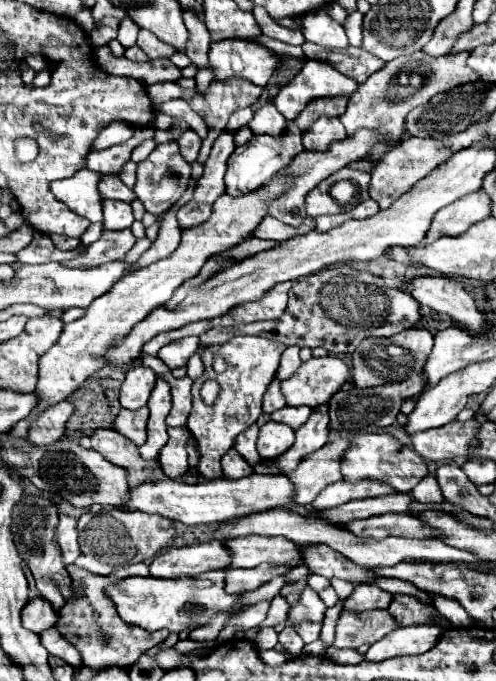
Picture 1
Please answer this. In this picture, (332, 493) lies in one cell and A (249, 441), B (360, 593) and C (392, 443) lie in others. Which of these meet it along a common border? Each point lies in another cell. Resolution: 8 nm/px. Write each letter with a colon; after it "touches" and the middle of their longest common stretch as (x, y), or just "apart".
A: apart
B: apart
C: touches (372, 480)

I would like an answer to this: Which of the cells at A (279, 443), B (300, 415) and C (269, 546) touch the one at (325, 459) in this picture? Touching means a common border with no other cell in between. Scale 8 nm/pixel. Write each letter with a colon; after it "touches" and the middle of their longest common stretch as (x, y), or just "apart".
A: apart
B: apart
C: apart

